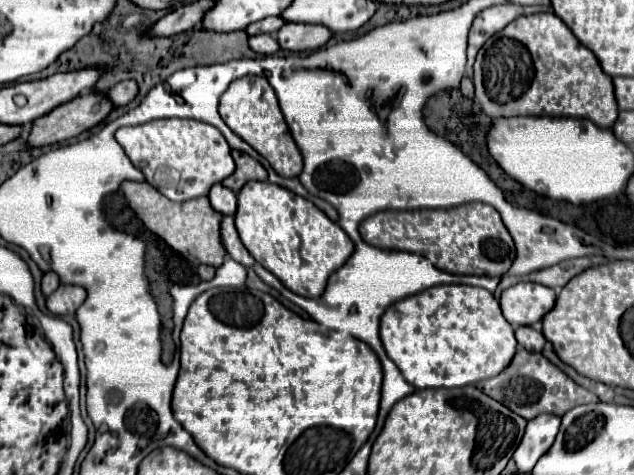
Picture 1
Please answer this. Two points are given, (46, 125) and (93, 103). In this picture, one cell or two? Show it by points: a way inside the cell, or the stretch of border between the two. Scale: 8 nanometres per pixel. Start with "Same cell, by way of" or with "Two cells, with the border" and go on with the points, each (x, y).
Same cell, by way of (68, 118)

